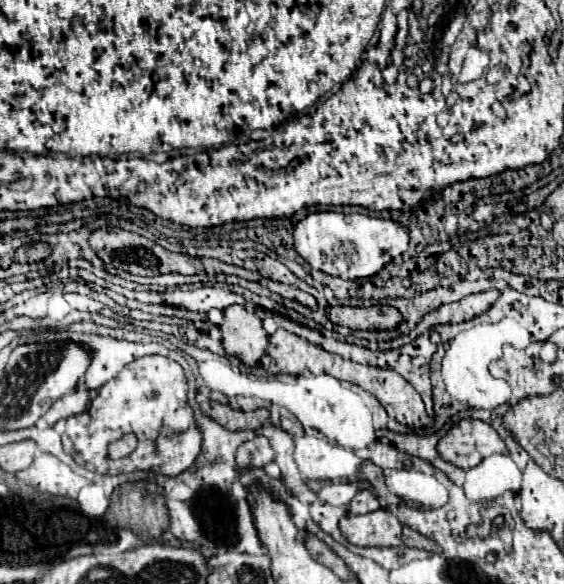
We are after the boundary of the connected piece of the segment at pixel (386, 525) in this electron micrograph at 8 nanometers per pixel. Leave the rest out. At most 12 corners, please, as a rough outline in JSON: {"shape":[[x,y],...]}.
{"shape":[[389,510],[343,516],[341,534],[355,546],[401,546]]}

